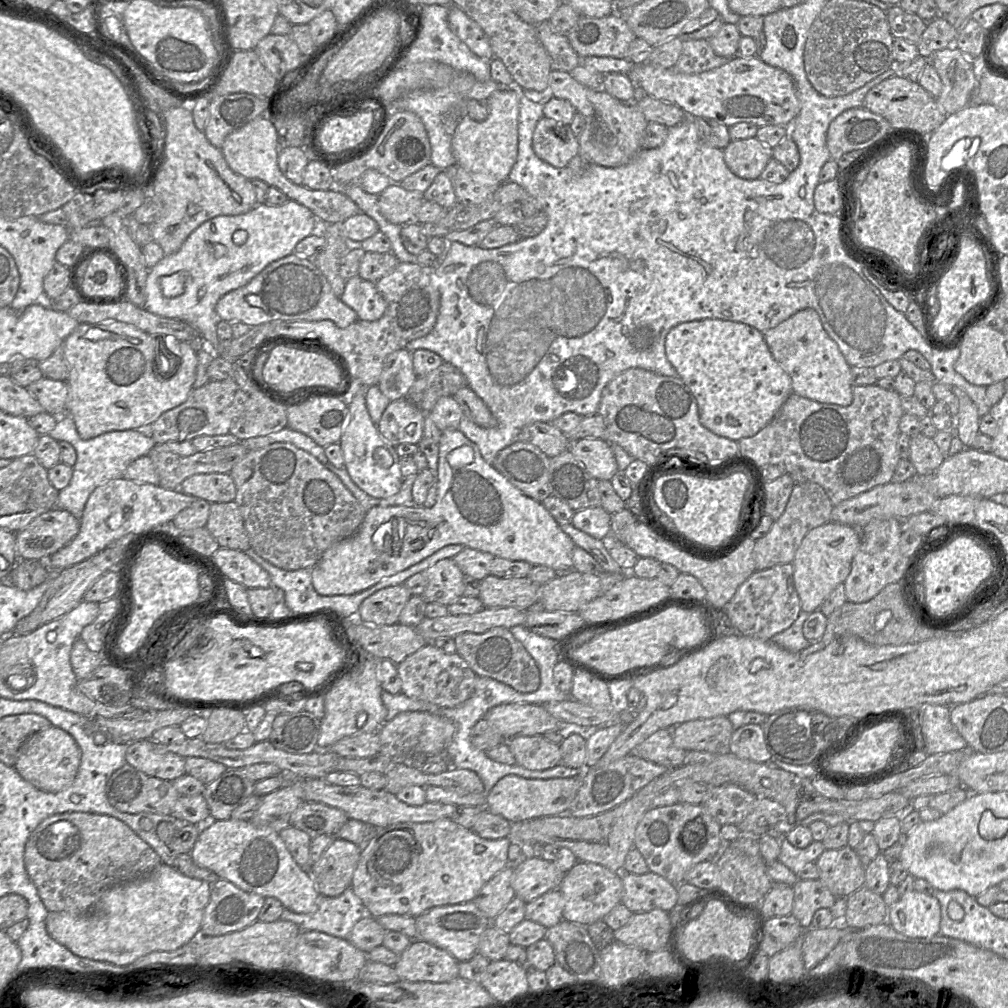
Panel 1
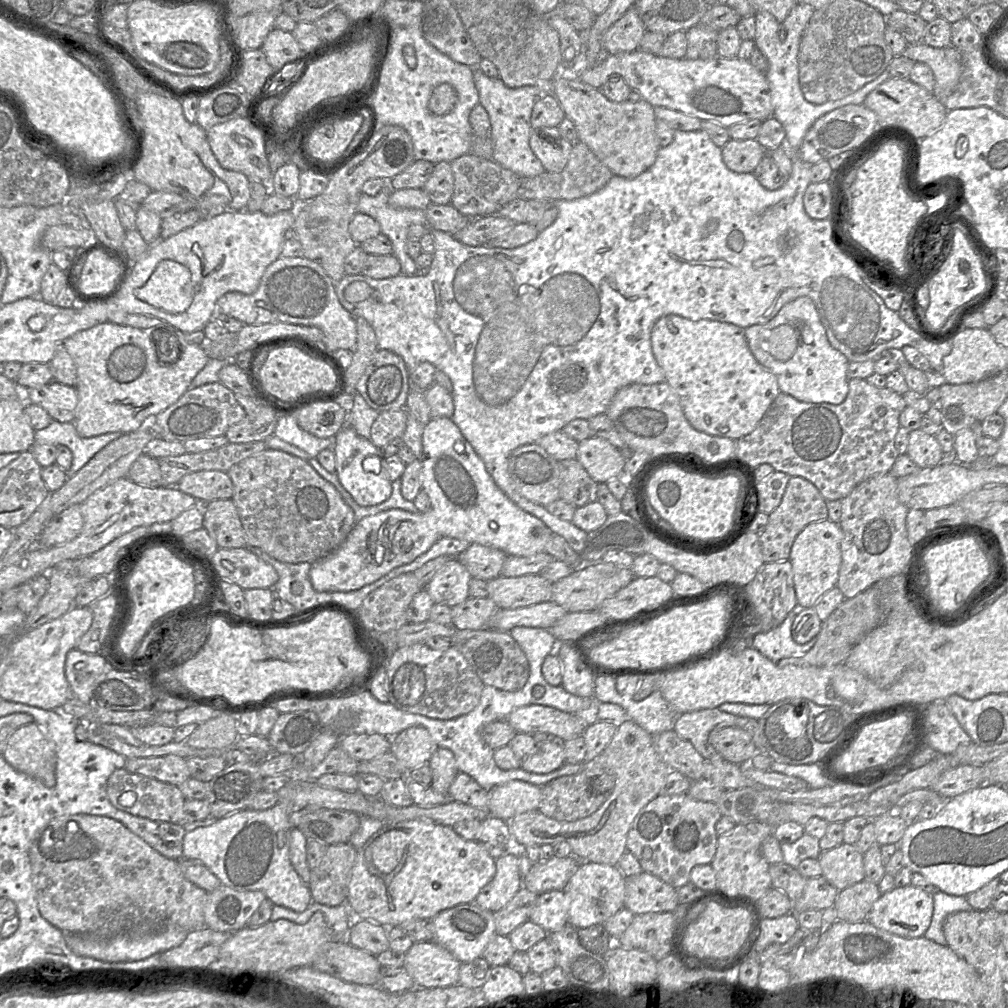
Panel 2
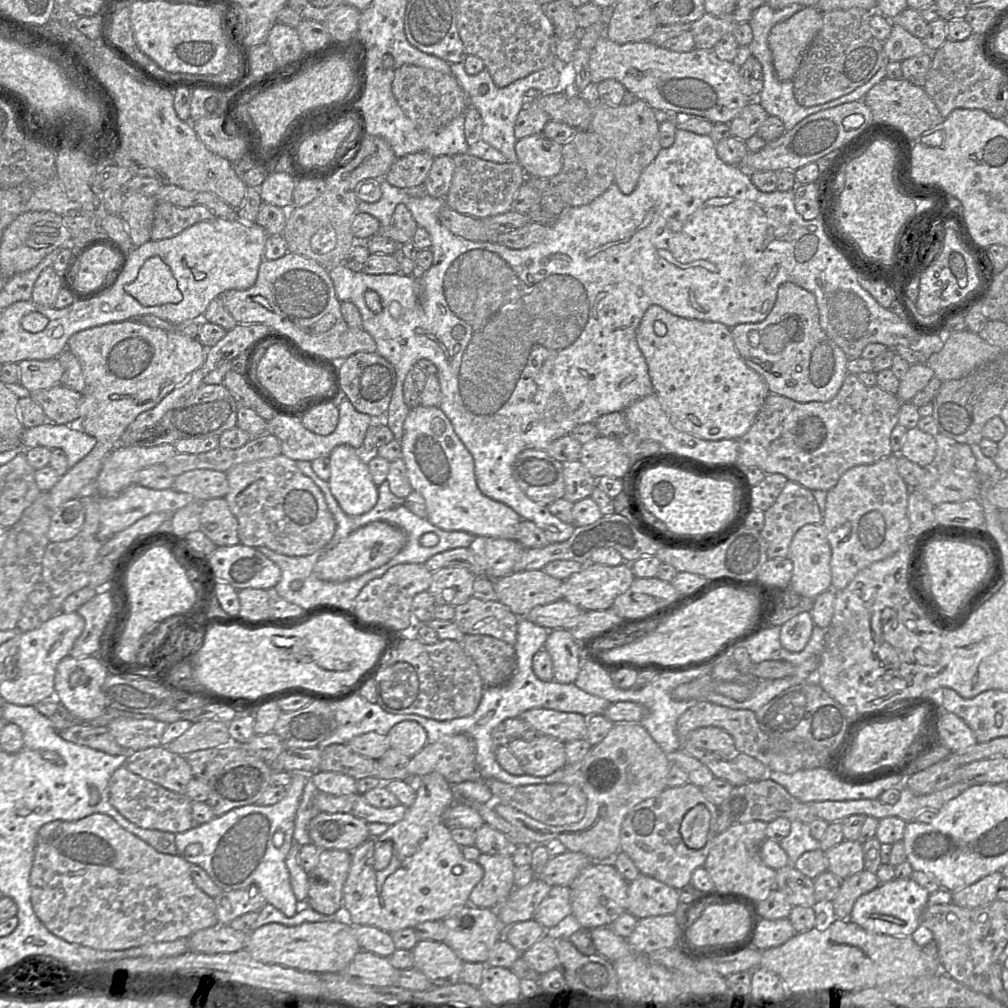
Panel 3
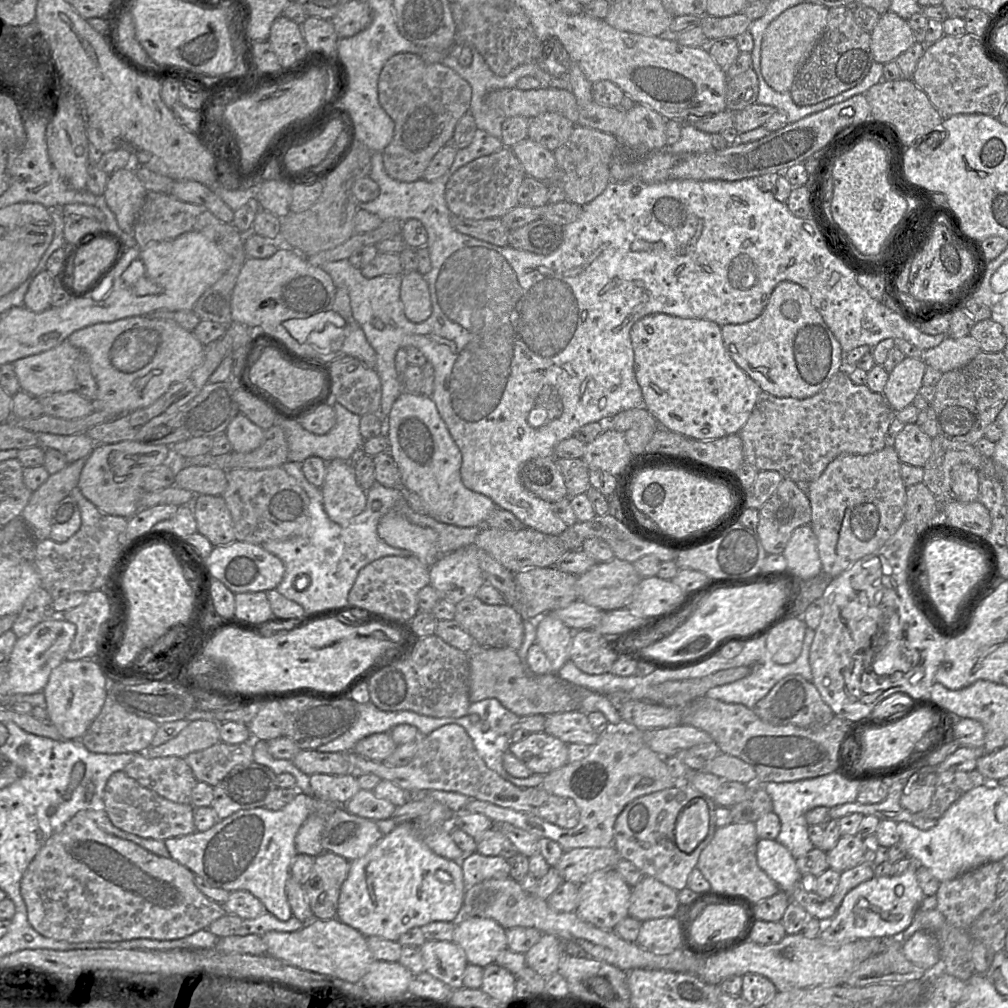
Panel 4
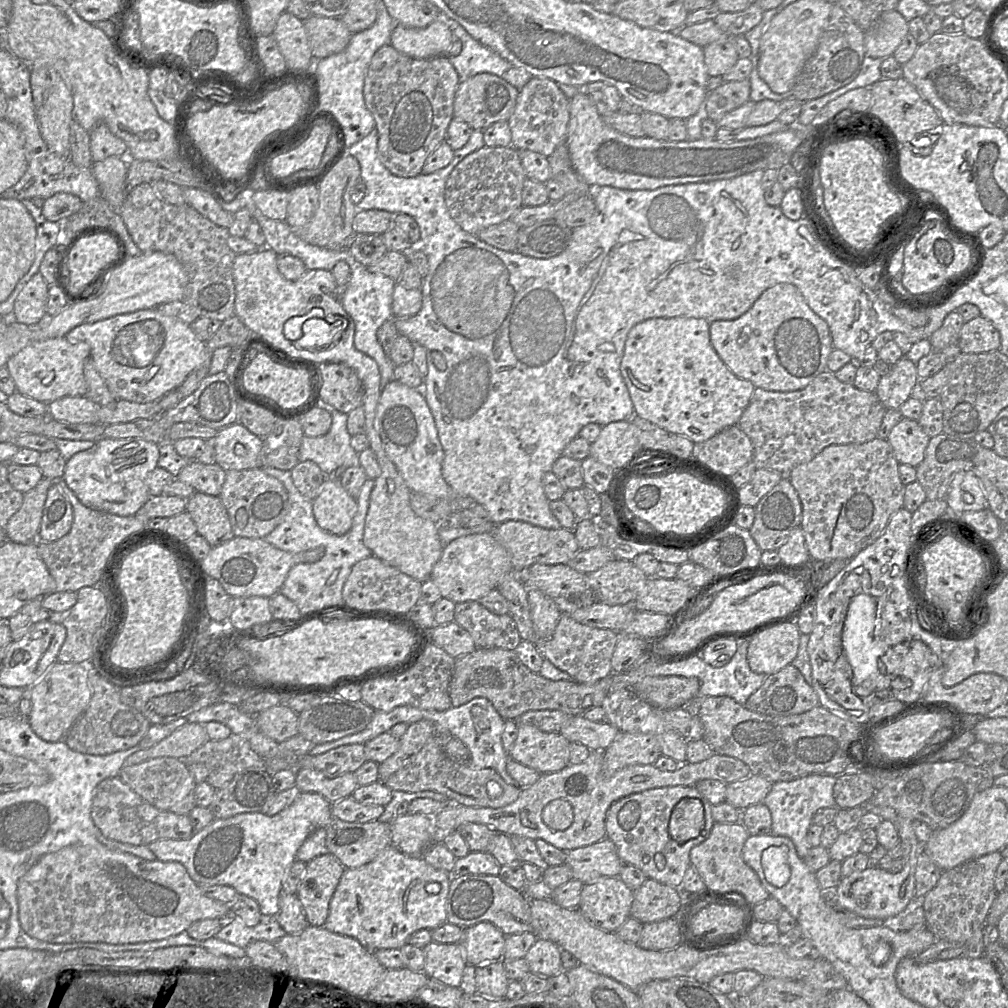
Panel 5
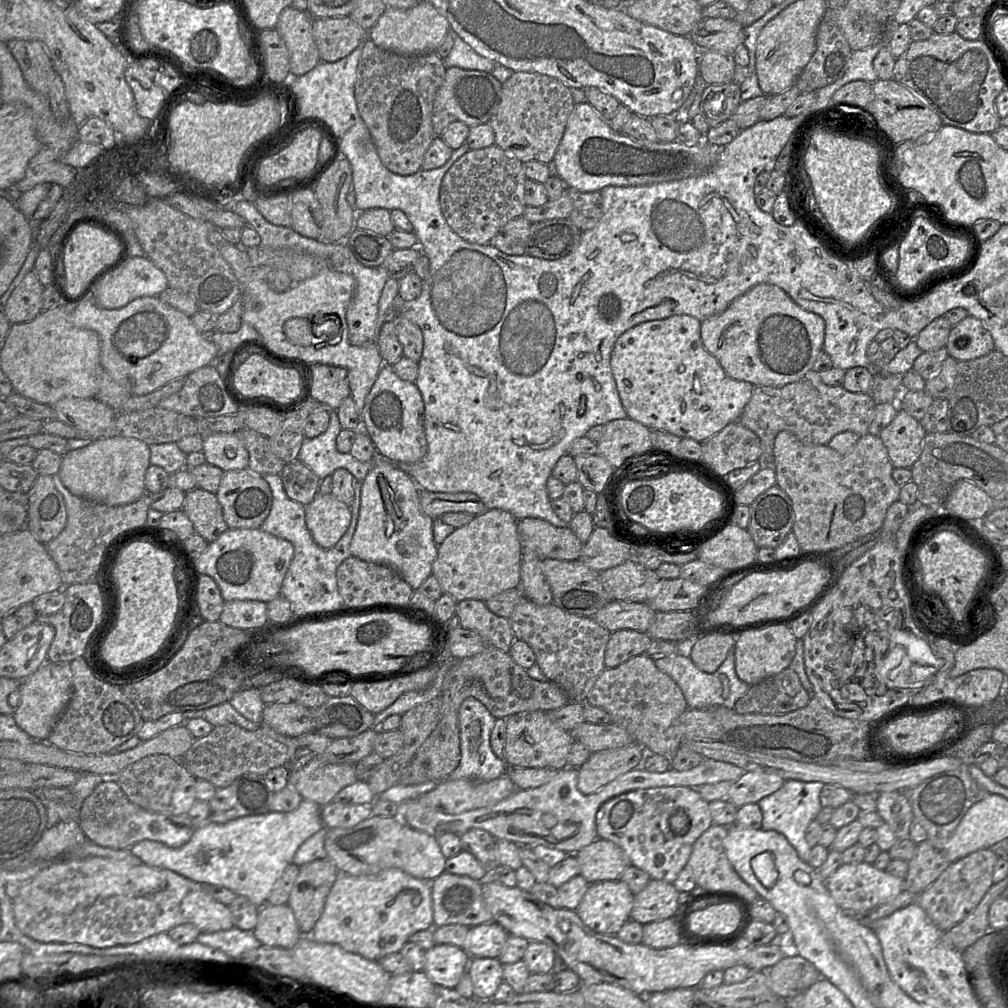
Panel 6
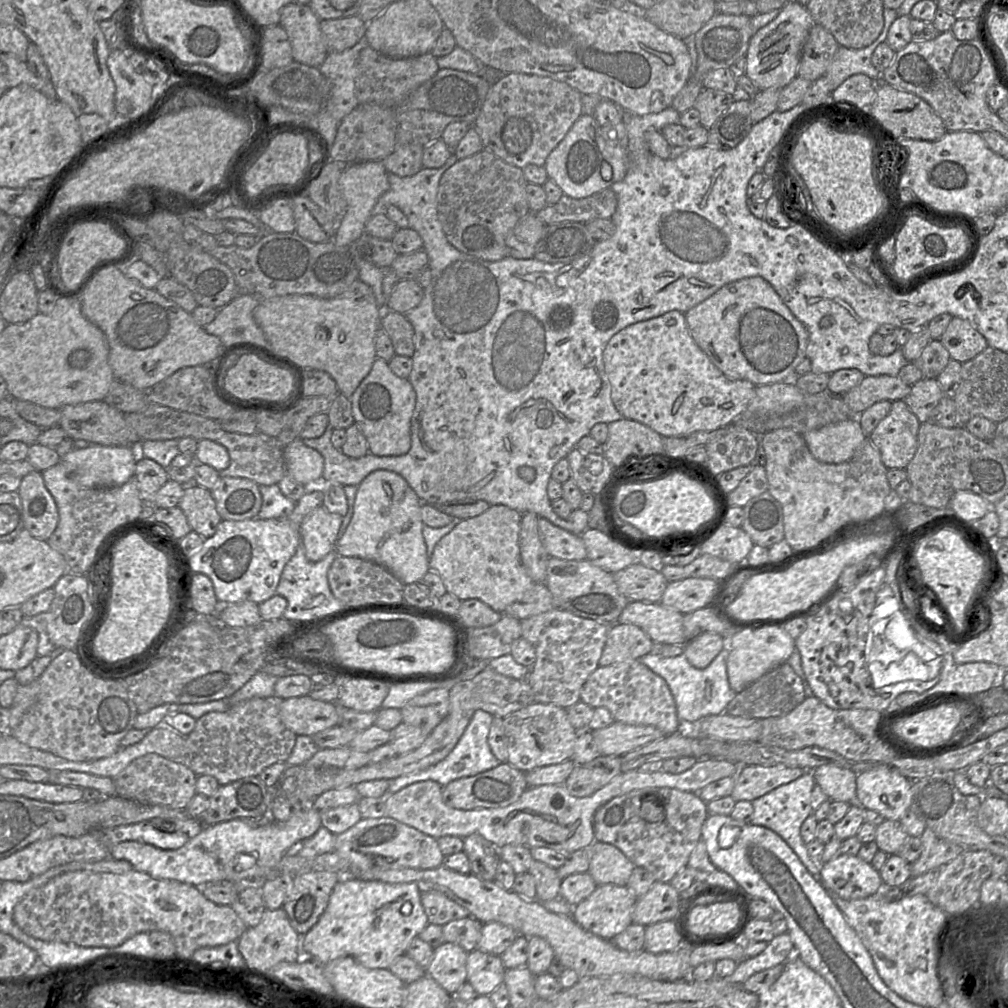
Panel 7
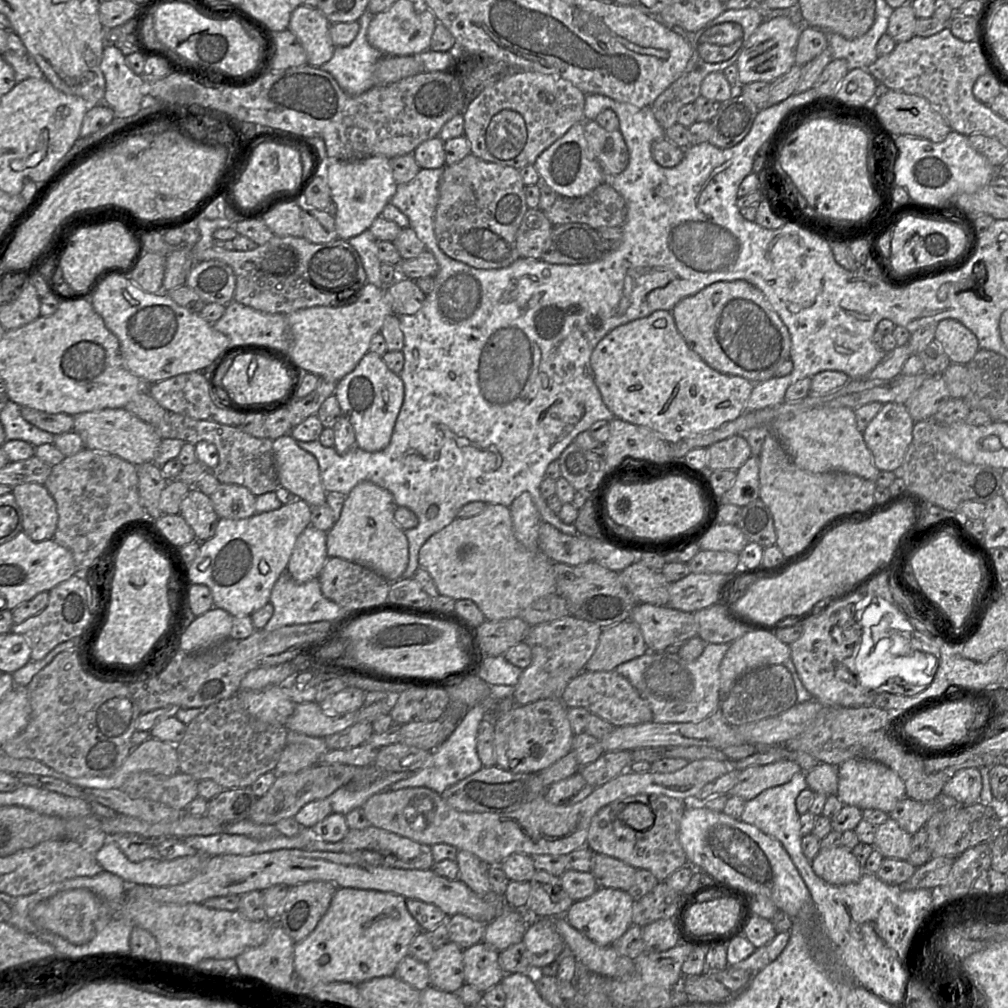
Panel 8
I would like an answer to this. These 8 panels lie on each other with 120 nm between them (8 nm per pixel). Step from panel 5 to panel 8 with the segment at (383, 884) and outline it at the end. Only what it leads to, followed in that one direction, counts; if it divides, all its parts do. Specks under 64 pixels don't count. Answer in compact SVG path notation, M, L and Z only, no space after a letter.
M338 888L316 928L304 940L295 943L295 973L306 983L345 982L354 985L378 977L393 976L399 962L409 955L413 939L421 931L418 922L407 910L403 896L374 890Z

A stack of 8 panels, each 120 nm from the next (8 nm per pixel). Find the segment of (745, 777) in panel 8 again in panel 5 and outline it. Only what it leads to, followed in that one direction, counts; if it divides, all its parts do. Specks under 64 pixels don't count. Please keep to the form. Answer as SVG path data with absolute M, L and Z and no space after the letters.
M751 774L749 777L731 782L726 786L726 802L738 810L762 803L773 783L764 777Z

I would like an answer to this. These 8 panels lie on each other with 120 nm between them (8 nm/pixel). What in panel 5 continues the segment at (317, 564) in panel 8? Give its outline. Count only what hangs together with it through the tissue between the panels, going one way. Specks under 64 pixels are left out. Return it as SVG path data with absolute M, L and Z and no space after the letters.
M327 477L313 500L313 514L324 531L341 536L346 534L357 513L357 500L343 488L339 479Z

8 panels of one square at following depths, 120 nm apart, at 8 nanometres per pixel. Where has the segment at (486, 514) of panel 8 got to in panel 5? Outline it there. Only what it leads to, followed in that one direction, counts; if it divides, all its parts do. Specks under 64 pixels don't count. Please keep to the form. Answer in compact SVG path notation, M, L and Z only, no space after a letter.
M481 533L462 536L444 545L442 555L434 565L430 579L438 587L443 598L449 599L456 604L478 601L490 591L496 589L498 584L502 582L502 578L511 575L518 574L514 573L512 562L506 549L491 533Z

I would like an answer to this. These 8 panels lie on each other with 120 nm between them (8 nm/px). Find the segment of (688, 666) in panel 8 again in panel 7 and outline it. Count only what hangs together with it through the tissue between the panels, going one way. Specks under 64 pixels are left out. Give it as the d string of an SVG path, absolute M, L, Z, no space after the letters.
M725 640L725 647L704 669L693 667L683 654L676 657L662 657L649 653L639 661L667 682L675 700L677 716L682 724L696 726L707 716L725 713L727 705L737 694L731 689L728 681L728 655L729 645Z

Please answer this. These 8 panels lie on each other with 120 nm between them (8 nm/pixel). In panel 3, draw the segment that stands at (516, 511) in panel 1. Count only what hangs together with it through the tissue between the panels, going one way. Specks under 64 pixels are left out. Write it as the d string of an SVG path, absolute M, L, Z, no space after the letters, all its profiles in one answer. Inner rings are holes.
M419 405L411 409L404 422L401 446L408 479L413 490L424 498L427 519L432 525L445 531L464 531L474 536L516 540L522 518L509 506L486 497L478 488L473 458L440 407ZM372 522L356 531L337 545L329 545L314 566L317 578L327 582L344 582L381 567L396 556L406 545L405 533L386 522Z

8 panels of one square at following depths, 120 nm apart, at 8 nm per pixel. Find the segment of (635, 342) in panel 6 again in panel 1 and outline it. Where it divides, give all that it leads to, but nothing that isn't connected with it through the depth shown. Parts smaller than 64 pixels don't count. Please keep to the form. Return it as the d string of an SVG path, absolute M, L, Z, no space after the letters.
M722 319L680 323L668 332L665 353L694 395L701 424L719 436L736 441L754 436L773 419L792 393L791 378L772 356L763 332L745 323Z

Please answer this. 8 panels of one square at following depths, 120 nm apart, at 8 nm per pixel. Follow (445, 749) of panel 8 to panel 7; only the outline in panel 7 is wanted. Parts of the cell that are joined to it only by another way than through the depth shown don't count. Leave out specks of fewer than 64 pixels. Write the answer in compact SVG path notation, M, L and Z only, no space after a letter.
M476 710L458 743L446 758L423 771L390 780L388 794L396 793L411 784L427 780L436 781L443 788L454 780L474 776L498 766L501 762L494 756L488 744L493 718L484 710Z

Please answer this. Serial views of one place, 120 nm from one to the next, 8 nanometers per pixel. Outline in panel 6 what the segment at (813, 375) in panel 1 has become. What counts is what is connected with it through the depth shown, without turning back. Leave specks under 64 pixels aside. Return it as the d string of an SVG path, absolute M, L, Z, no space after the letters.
M768 283L755 285L747 292L733 300L721 313L701 321L701 340L705 348L719 361L726 373L735 380L748 381L754 386L782 387L788 383L801 379L807 372L812 370L818 354L823 351L825 337L825 321L813 312L807 311L799 306L782 288Z

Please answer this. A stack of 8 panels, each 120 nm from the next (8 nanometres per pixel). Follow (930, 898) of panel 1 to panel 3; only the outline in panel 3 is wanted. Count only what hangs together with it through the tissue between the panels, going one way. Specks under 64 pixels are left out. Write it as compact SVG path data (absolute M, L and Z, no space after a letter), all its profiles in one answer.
M911 877L880 883L872 891L861 895L853 905L849 920L863 929L894 937L911 936L921 924L930 893Z

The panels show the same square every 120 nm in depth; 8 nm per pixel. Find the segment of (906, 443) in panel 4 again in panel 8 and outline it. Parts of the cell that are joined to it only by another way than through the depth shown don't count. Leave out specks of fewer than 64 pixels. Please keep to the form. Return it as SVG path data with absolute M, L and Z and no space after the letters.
M885 403L862 432L879 471L898 472L912 441L914 420L904 404Z

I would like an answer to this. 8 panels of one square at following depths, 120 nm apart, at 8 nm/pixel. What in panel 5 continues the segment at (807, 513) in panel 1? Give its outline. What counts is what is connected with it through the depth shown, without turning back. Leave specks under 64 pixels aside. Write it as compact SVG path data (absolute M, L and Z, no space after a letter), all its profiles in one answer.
M783 477L754 509L755 519L749 532L763 552L777 551L791 531L801 525L801 502L788 477Z

